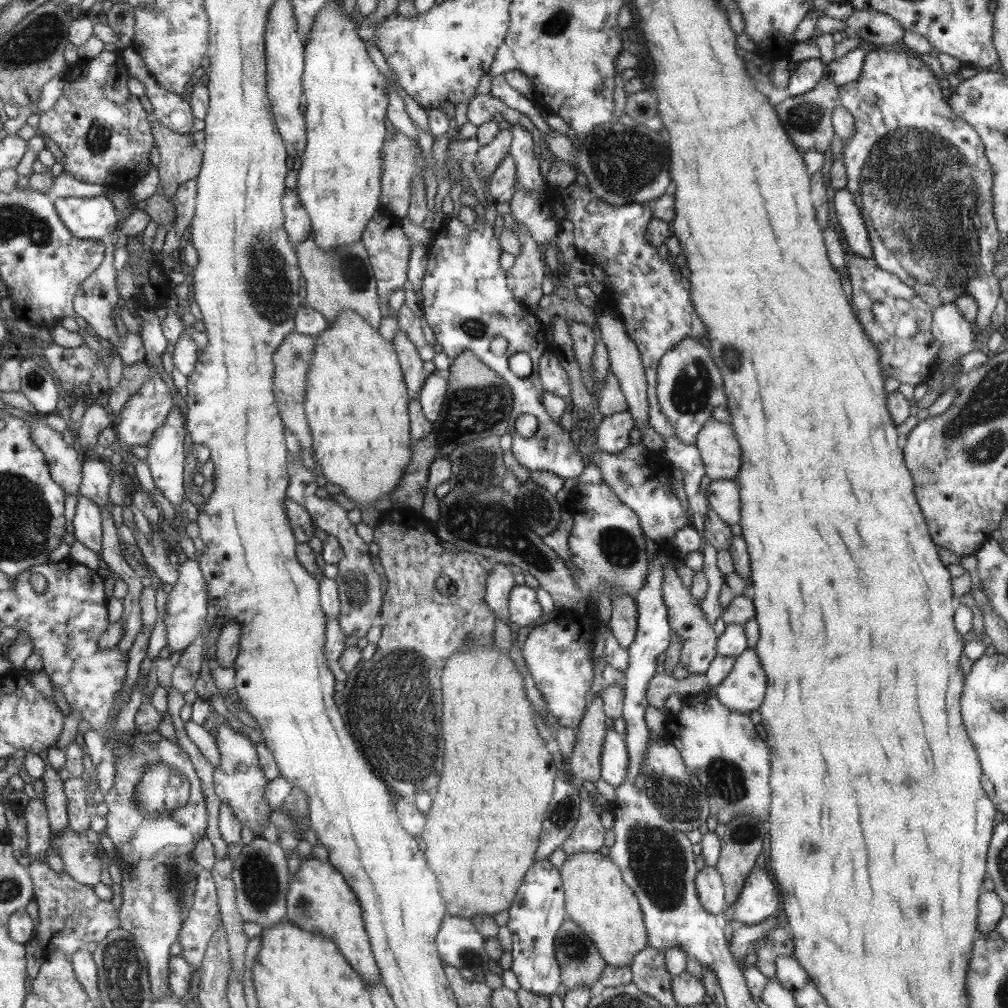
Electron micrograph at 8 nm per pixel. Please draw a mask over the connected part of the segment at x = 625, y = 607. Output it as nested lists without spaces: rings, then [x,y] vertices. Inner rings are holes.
[[[616,593],[611,598],[614,607],[608,625],[623,649],[627,649],[632,644],[637,630],[638,611],[636,611],[634,598],[635,595],[630,595],[630,593],[626,595]]]

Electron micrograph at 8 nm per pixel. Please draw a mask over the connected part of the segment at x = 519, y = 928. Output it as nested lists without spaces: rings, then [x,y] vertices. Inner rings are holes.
[[[548,859],[533,865],[527,872],[523,884],[516,893],[515,900],[512,901],[508,909],[508,928],[512,933],[512,965],[511,971],[517,976],[523,990],[541,996],[550,996],[558,990],[561,983],[561,970],[555,955],[555,938],[562,923],[567,918],[565,907],[565,890],[558,868],[554,867]]]

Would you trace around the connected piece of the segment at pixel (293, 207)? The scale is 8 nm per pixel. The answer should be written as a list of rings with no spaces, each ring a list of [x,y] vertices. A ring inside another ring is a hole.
[[[288,188],[283,197],[283,213],[286,215],[286,230],[288,239],[293,246],[300,245],[306,241],[312,232],[311,220],[306,212],[298,192]]]

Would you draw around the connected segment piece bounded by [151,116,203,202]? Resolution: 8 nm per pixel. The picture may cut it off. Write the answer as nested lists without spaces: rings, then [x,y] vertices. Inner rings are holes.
[[[154,116],[151,124],[160,154],[160,163],[157,166],[159,186],[164,188],[164,197],[173,202],[178,186],[199,176],[203,152],[194,144],[191,133],[172,132],[170,128],[162,126]]]

